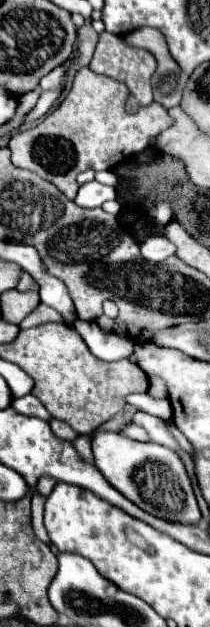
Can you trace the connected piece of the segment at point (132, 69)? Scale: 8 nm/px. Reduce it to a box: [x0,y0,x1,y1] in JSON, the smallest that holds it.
[91,33,157,113]

